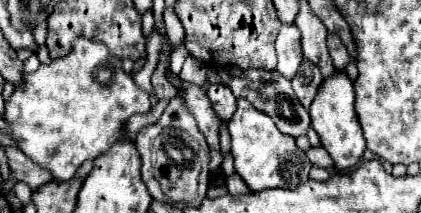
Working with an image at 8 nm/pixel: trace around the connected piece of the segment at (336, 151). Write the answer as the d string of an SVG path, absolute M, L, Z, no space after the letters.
M336 69L332 75L328 75L322 81L322 85L318 87L318 93L310 105L310 115L312 115L312 127L320 135L322 147L332 155L336 169L354 167L360 161L360 157L366 149L366 143L364 143L364 133L360 127L360 121L356 117L356 109L354 109L354 83L346 75L346 71Z

